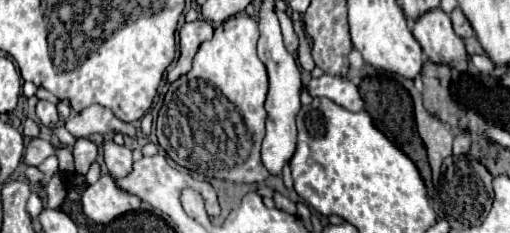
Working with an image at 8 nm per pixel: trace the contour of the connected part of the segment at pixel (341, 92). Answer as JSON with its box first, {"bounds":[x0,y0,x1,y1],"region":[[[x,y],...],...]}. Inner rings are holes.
{"bounds":[306,74,364,112],"region":[[[324,74],[320,78],[312,78],[310,84],[306,86],[306,90],[310,92],[310,96],[330,98],[332,102],[340,104],[342,108],[346,108],[350,112],[360,112],[364,108],[358,88],[350,80],[344,80],[338,76]]]}

